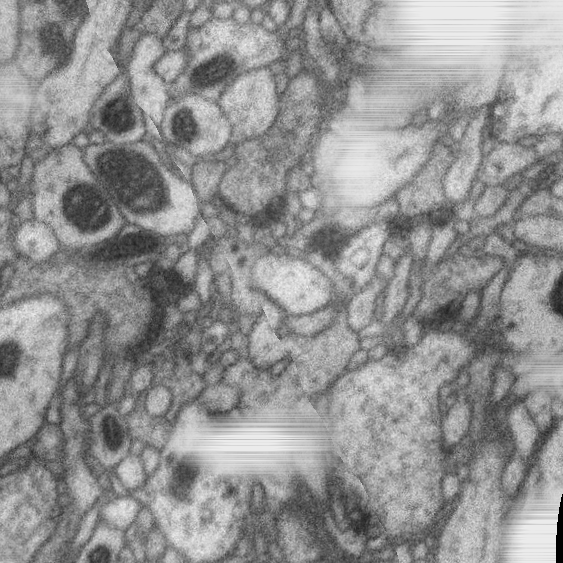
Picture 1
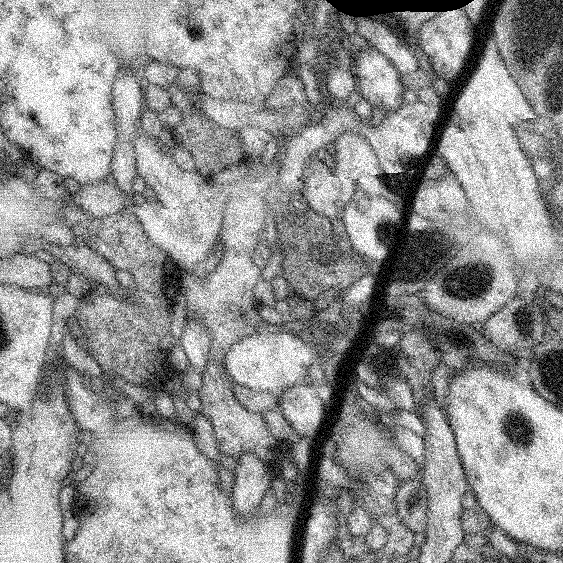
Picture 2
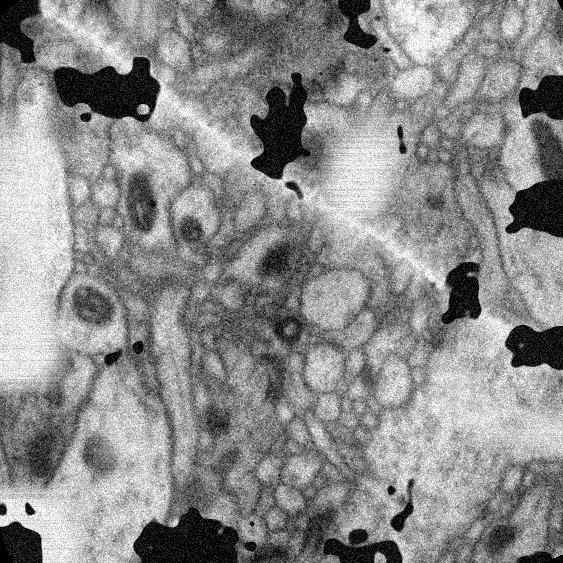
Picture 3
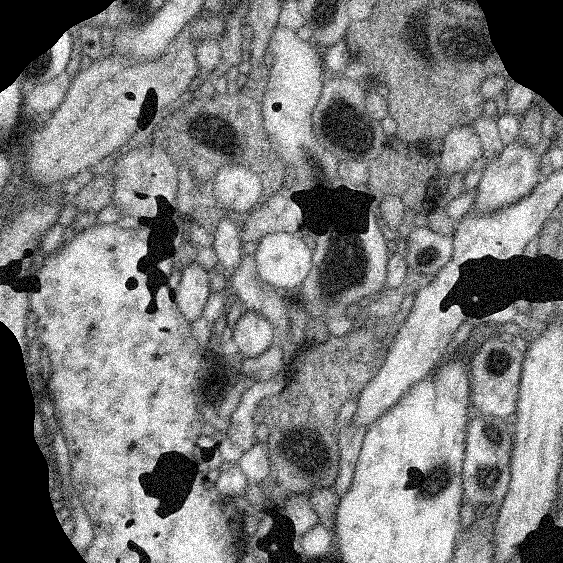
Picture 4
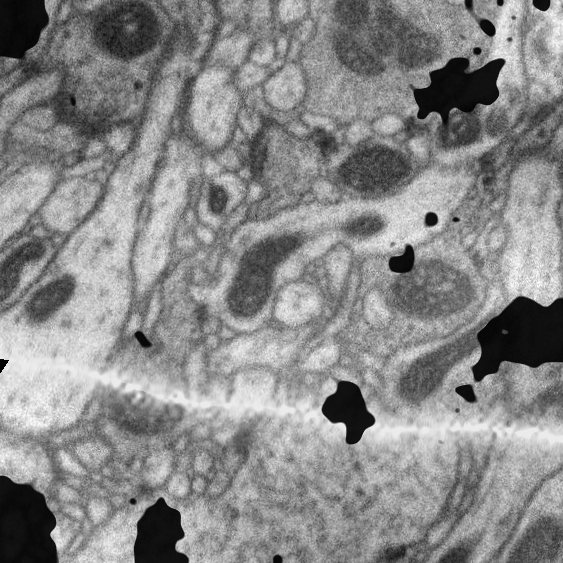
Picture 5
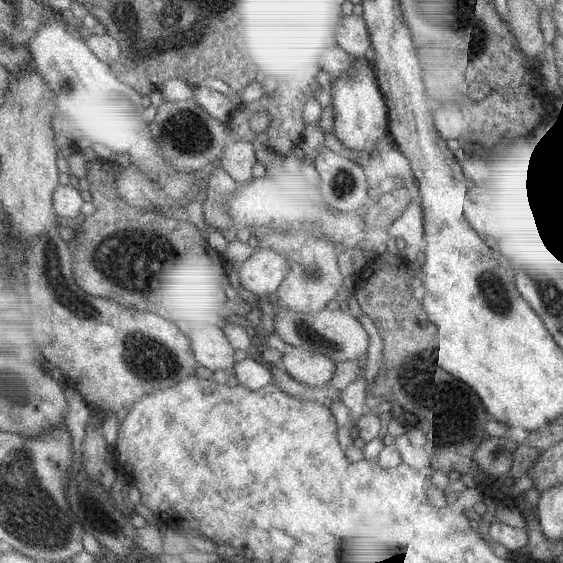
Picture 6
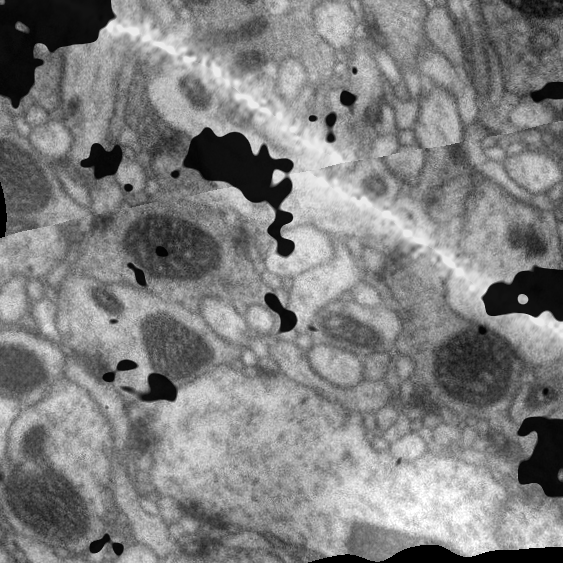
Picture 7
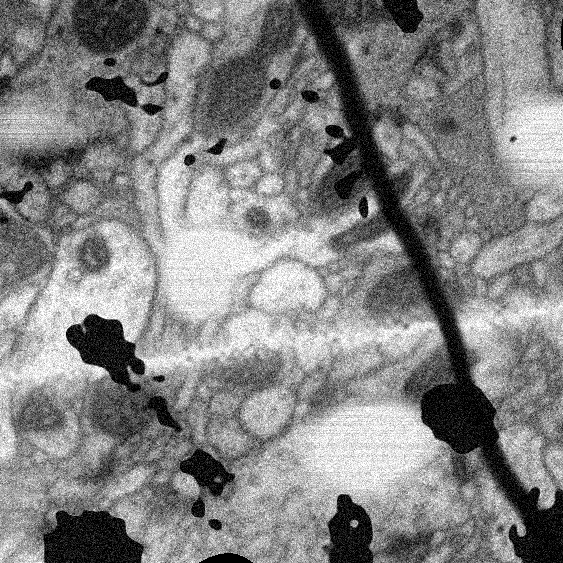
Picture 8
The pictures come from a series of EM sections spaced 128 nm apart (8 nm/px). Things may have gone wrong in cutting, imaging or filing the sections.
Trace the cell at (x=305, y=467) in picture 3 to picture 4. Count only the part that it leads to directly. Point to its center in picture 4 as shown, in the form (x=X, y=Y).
(x=242, y=425)

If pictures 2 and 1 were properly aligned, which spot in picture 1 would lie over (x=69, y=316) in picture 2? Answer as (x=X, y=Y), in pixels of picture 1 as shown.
(x=485, y=269)

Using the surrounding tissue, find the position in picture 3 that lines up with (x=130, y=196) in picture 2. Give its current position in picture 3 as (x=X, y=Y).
(x=404, y=85)

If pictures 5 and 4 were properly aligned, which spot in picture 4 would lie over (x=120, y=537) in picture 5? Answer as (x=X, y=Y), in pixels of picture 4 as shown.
(x=224, y=556)

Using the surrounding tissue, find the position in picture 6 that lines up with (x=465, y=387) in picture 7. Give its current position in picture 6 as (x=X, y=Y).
(x=440, y=436)

